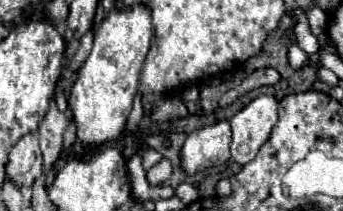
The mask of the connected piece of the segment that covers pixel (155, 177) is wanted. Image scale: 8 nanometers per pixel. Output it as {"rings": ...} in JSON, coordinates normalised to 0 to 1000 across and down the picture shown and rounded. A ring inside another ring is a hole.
{"rings":[[[469,754],[458,782],[440,791],[440,810],[429,810],[429,858],[440,877],[469,877],[493,839],[499,839],[499,773],[493,773],[493,754]]]}

